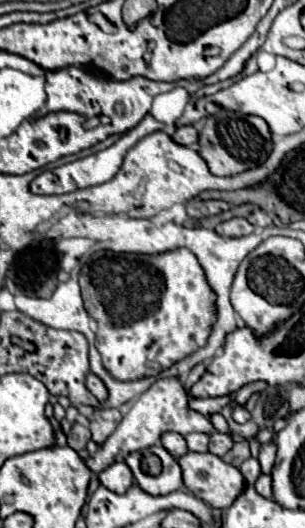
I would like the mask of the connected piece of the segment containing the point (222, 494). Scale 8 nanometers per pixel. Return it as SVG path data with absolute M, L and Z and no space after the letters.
M187 452L179 458L185 488L213 508L227 510L245 490L245 478L211 452Z

